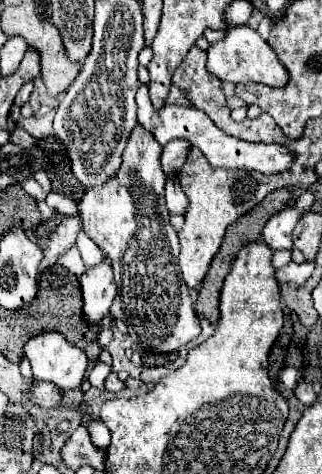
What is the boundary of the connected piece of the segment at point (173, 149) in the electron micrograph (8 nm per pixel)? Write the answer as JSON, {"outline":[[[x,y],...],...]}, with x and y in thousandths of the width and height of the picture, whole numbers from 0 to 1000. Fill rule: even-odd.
{"outline":[[[537,293],[506,310],[506,327],[500,327],[500,344],[506,344],[506,361],[537,373],[562,361],[562,352],[581,340],[581,323],[593,314],[593,302],[575,293]]]}

